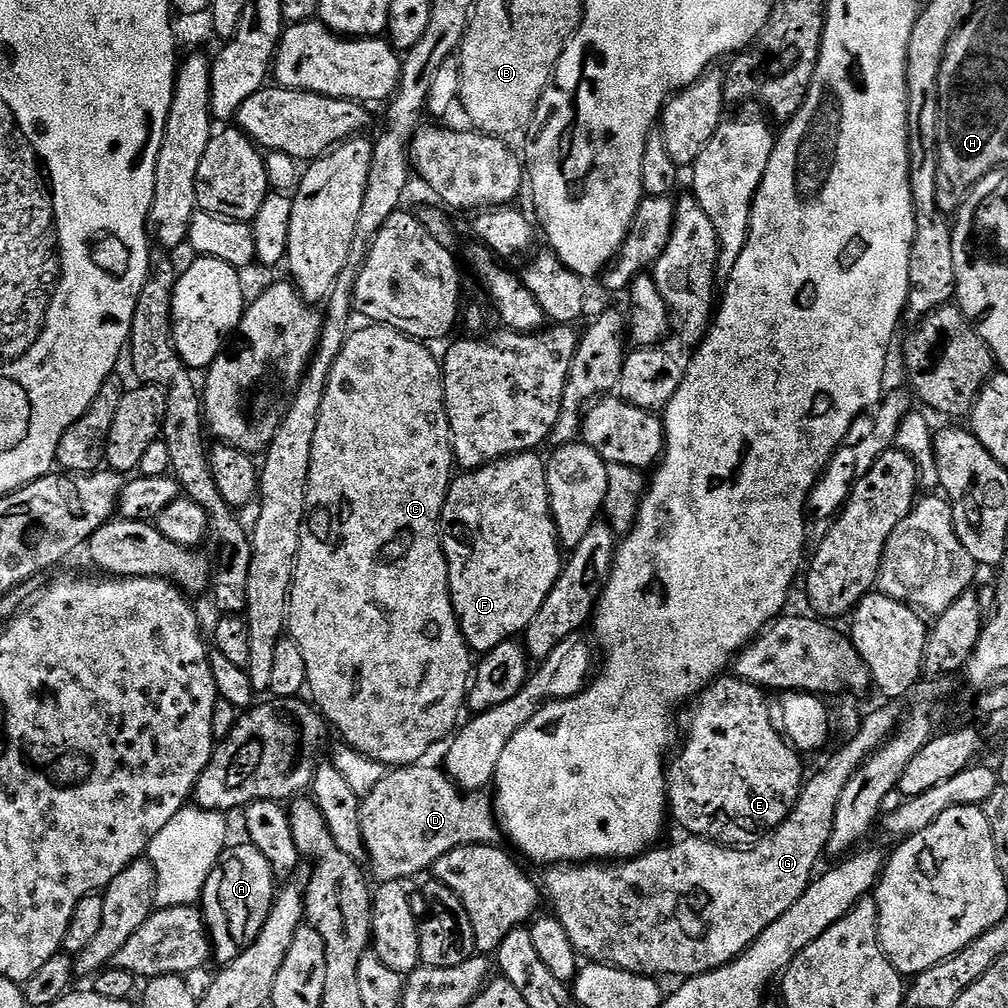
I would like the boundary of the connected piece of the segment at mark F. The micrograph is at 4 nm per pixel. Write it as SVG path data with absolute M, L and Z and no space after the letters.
M535 451L508 456L484 468L457 475L448 488L444 512L440 515L444 557L448 563L448 588L460 619L464 640L473 653L494 650L502 642L519 637L542 610L546 594L554 590L566 563L565 553L552 517L545 457Z

